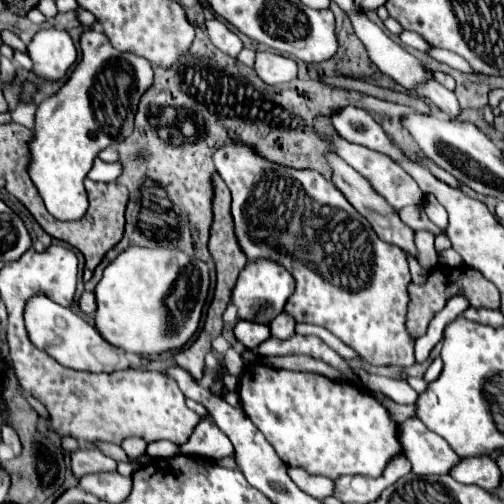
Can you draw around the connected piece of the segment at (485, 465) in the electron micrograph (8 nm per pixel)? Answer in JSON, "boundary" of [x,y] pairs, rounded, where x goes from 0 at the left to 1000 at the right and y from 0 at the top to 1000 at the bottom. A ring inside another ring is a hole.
{"boundary":[[[972,905],[921,909],[893,940],[917,960],[944,960],[968,976],[980,976],[992,964],[992,929]]]}

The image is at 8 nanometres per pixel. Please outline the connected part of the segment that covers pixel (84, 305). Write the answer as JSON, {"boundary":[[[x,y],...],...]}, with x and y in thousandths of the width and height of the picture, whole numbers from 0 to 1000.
{"boundary":[[[167,579],[167,583],[163,583],[163,591],[159,591],[159,611],[163,611],[163,619],[171,619],[175,627],[187,627],[187,619],[190,619],[190,587],[187,587],[187,579]]]}

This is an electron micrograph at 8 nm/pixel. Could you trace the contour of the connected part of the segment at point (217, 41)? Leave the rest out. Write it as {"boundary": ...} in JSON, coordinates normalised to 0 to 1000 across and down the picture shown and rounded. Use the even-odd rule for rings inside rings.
{"boundary":[[[425,36],[425,40],[413,40],[409,52],[413,52],[417,79],[425,83],[429,95],[437,95],[452,111],[472,111],[472,103],[480,99],[480,79],[444,44]]]}

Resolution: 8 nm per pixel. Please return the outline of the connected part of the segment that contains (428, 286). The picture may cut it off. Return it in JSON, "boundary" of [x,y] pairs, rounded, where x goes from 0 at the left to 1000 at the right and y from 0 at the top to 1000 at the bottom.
{"boundary":[[[861,532],[857,544],[849,548],[849,560],[837,567],[813,563],[813,607],[810,607],[810,659],[817,659],[817,671],[829,671],[845,659],[853,635],[861,631],[865,619],[873,619],[881,611],[881,603],[889,599],[889,591],[905,587],[905,583],[921,583],[933,595],[933,607],[940,611],[992,611],[992,579],[988,571],[964,556],[960,548],[952,548],[952,540],[937,536],[937,532]]]}

